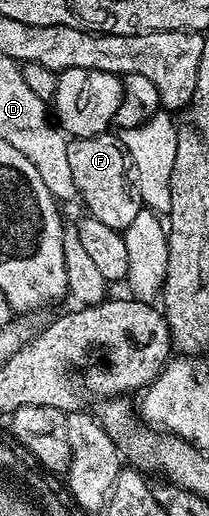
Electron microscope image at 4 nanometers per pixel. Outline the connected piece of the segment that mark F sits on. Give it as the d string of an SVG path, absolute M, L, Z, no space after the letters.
M110 131L95 137L75 137L67 149L78 196L81 203L86 204L85 212L100 219L100 223L107 227L124 231L144 205L137 196L132 195L132 173L120 137Z

